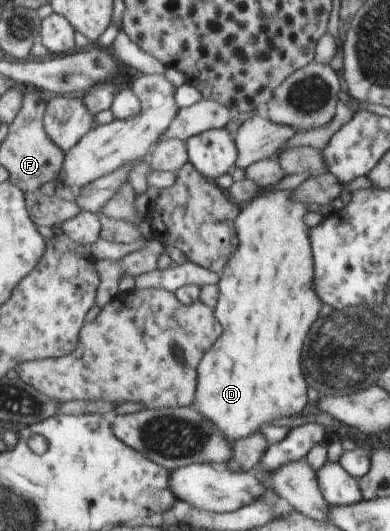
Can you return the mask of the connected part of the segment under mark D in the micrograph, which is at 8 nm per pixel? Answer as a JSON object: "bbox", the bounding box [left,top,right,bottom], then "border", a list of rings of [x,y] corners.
{"bbox":[195,189,322,444],"border":[[[263,189],[244,205],[244,215],[240,215],[240,223],[236,223],[236,227],[240,227],[241,251],[235,251],[236,259],[228,263],[228,271],[224,269],[217,283],[219,298],[214,312],[220,315],[219,322],[224,323],[224,339],[220,339],[212,351],[208,350],[208,359],[204,359],[204,367],[200,367],[200,395],[195,395],[195,398],[198,401],[197,410],[208,415],[208,419],[223,431],[230,444],[260,432],[264,423],[279,417],[296,416],[308,403],[308,375],[302,375],[304,347],[312,343],[312,331],[316,331],[316,323],[320,323],[318,315],[322,301],[312,289],[314,261],[308,225],[304,223],[308,207],[304,202],[295,202],[291,198],[292,191]]]}

